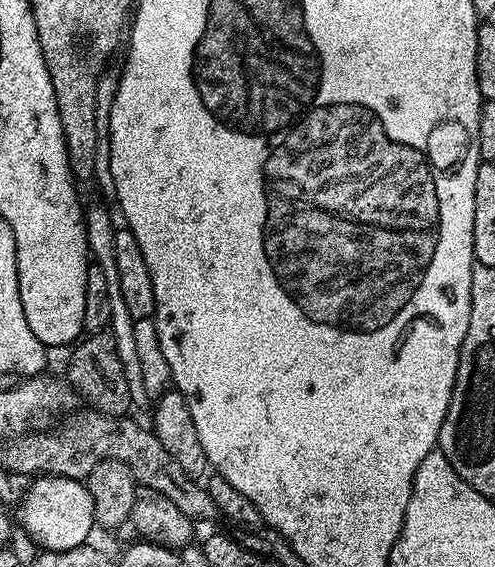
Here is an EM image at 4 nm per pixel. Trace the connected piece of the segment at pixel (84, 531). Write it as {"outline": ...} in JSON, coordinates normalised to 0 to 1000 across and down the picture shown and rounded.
{"outline":[[[81,838],[79,841],[67,843],[63,847],[65,852],[53,864],[46,868],[44,878],[36,887],[36,898],[40,898],[40,915],[36,908],[36,922],[48,928],[48,937],[59,944],[61,949],[67,951],[73,958],[83,958],[79,963],[87,966],[91,972],[139,972],[141,968],[149,968],[152,965],[172,963],[180,956],[178,942],[184,940],[186,929],[192,931],[196,928],[194,907],[190,905],[190,884],[182,877],[182,869],[178,868],[176,857],[164,847],[158,845],[135,845],[133,841],[125,841],[123,838]]]}

